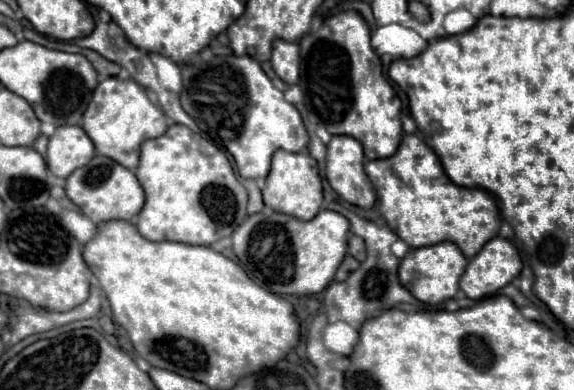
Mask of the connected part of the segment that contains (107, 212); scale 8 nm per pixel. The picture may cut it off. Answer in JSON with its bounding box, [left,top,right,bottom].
[65,156,145,224]

